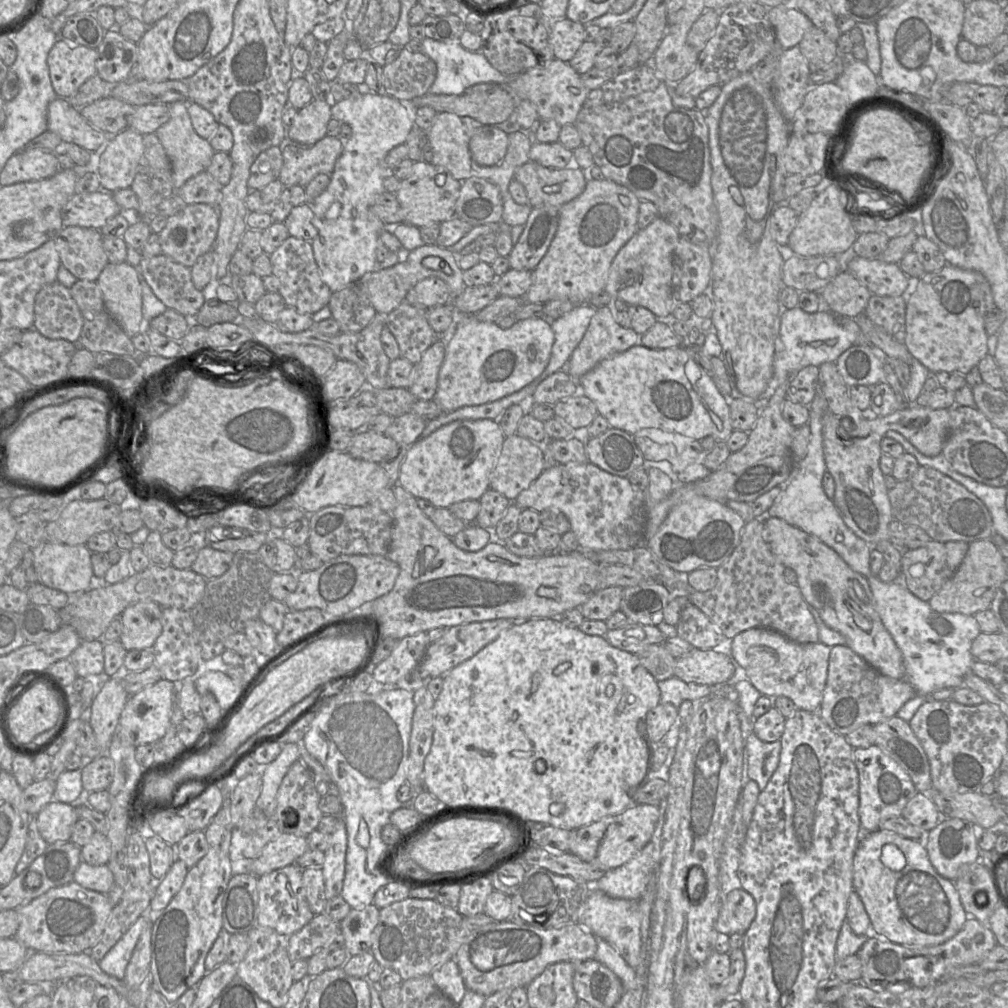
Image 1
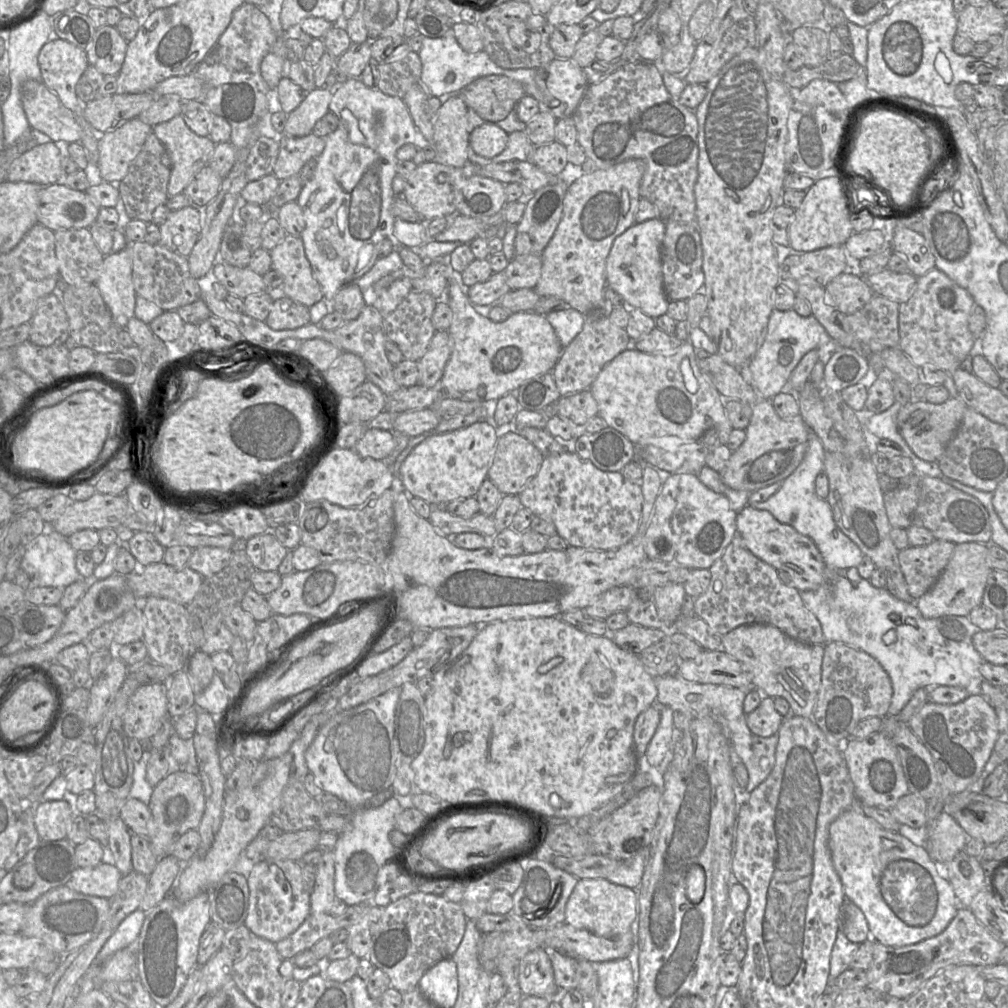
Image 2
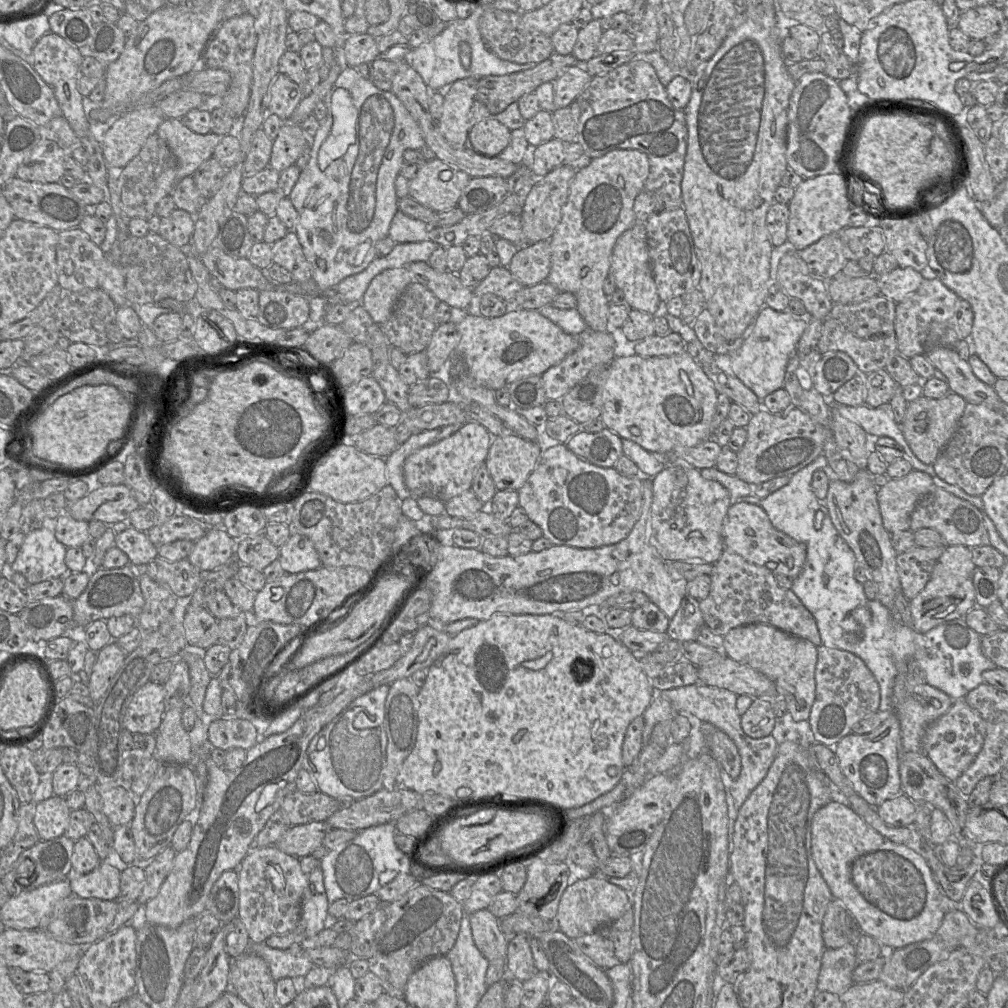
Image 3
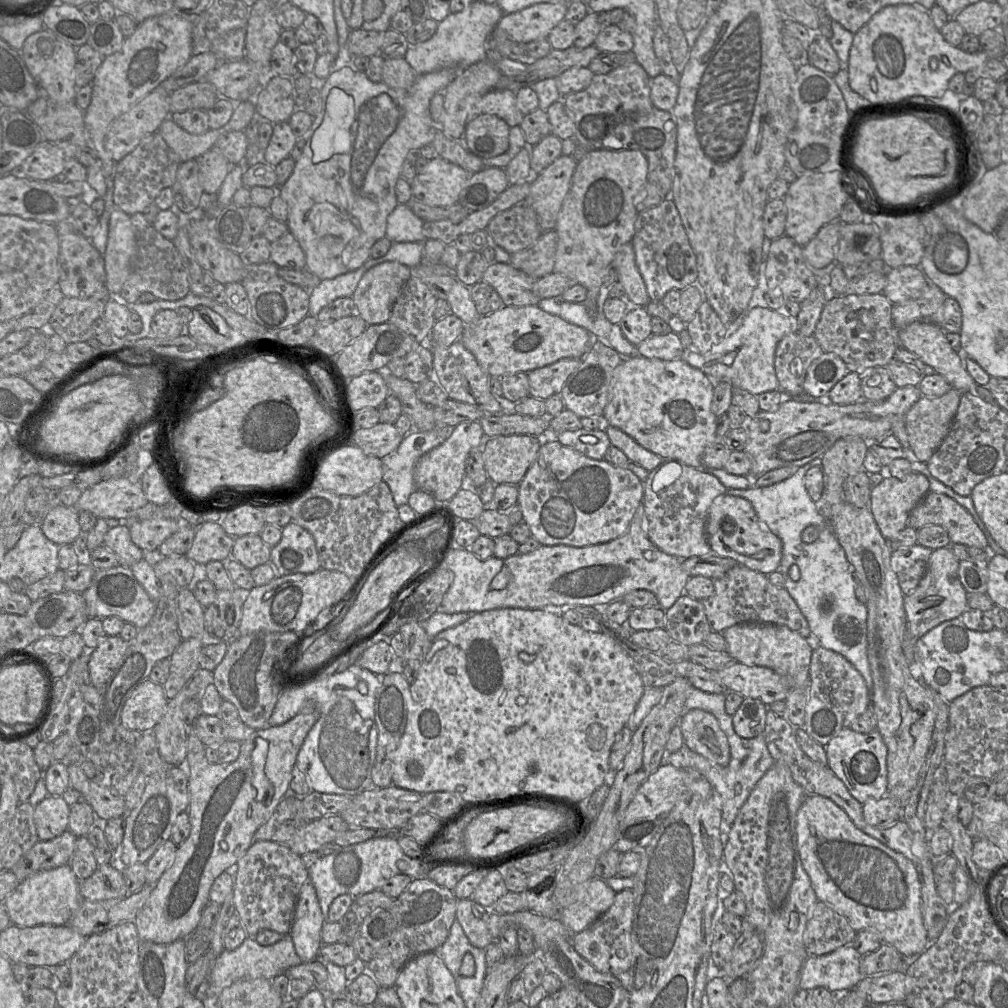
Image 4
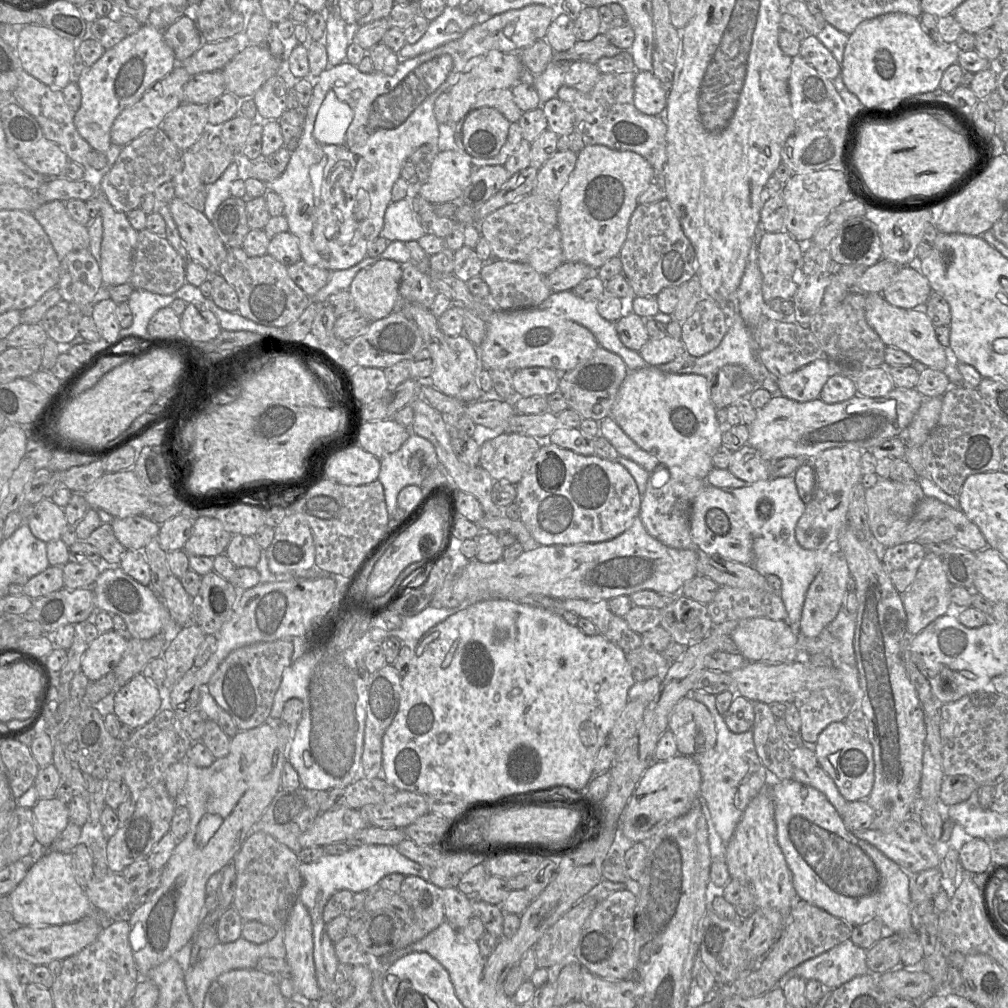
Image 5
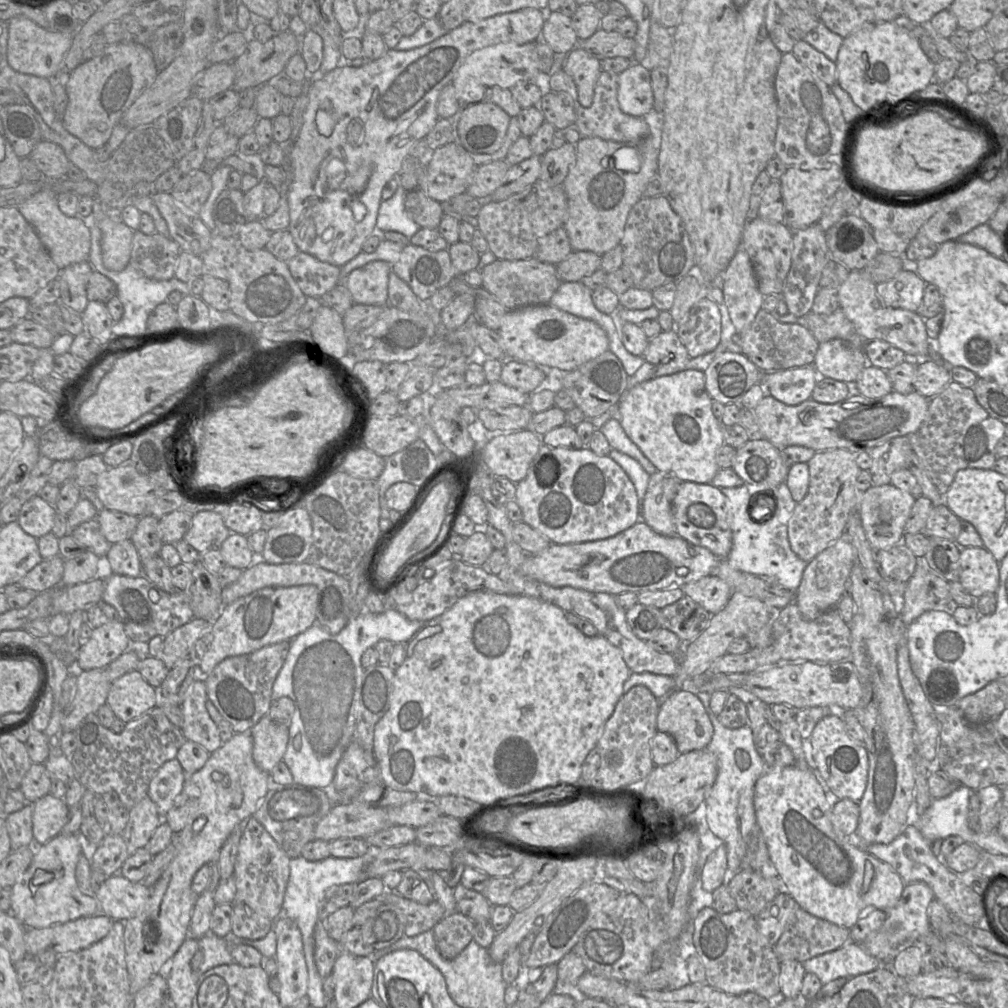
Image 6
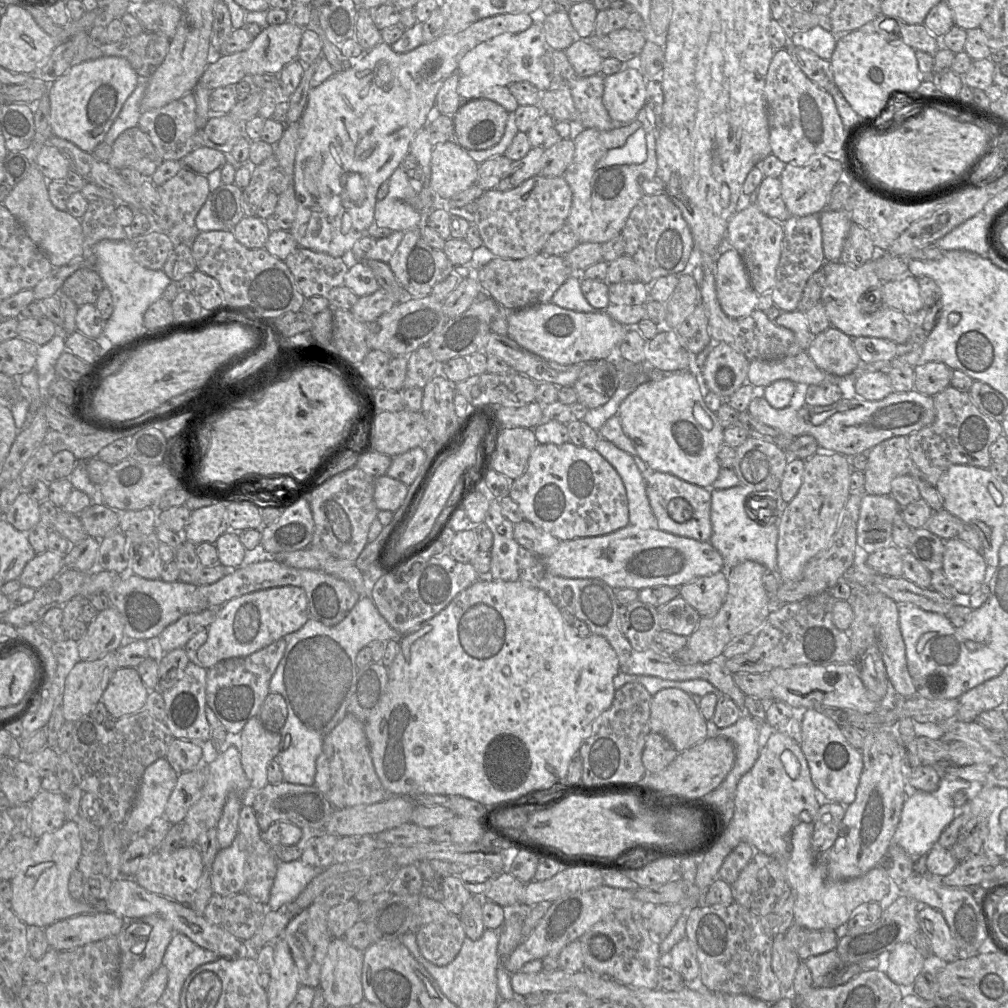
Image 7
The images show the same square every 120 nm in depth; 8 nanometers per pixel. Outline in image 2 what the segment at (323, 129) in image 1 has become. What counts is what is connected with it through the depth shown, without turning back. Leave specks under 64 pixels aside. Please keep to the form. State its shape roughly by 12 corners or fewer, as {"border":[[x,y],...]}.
{"border":[[315,88],[288,114],[284,134],[303,137],[329,110],[334,90]]}

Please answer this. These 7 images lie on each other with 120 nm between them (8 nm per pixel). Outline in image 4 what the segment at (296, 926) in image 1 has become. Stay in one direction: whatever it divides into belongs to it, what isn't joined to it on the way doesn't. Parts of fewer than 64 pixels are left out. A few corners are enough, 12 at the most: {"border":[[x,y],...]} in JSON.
{"border":[[258,840],[237,865],[247,935],[289,934],[309,880],[287,844]]}

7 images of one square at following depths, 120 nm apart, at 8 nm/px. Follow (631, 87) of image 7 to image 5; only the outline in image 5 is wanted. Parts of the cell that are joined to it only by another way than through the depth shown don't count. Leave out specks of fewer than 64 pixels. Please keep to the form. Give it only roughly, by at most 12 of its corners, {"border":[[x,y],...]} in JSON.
{"border":[[636,72],[634,104],[649,116],[666,108],[667,90],[652,72]]}

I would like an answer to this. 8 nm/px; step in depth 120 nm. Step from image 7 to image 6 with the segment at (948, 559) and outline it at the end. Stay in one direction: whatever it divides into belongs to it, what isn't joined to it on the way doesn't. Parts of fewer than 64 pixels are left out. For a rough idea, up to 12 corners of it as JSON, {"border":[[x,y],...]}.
{"border":[[962,548],[959,582],[973,596],[996,593],[999,562]]}

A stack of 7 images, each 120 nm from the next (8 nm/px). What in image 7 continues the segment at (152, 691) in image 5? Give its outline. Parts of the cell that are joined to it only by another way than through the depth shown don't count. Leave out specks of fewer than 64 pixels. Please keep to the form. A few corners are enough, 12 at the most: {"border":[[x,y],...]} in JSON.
{"border":[[118,668],[101,701],[118,719],[144,709],[136,668]]}

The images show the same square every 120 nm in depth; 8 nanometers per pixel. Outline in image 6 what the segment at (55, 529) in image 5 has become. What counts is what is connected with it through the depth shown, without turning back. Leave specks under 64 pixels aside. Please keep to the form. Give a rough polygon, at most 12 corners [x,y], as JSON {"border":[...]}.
{"border":[[37,495],[17,522],[38,539],[52,532],[54,506]]}

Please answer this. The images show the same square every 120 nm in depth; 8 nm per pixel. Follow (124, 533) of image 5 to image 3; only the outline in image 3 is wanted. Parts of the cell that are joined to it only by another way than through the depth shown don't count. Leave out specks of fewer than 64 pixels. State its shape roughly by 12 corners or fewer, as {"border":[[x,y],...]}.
{"border":[[175,515],[147,531],[157,547],[177,540],[197,541],[208,529]]}

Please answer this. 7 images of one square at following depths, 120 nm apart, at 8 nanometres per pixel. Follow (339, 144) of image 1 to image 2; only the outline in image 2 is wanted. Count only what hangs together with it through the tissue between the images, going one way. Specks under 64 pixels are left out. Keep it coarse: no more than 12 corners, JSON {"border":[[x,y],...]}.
{"border":[[278,135],[273,174],[281,181],[317,159],[325,137]]}

